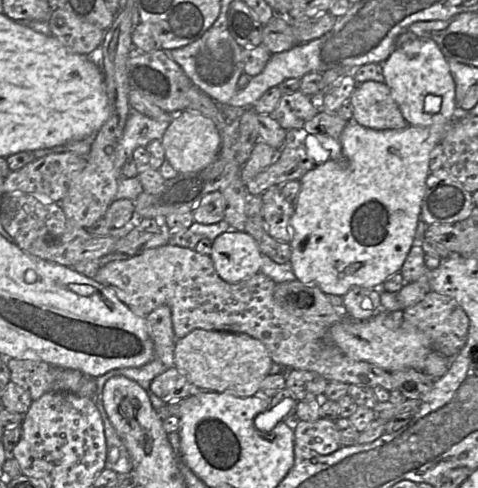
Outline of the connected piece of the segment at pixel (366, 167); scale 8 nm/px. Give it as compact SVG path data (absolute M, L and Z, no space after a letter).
M349 120L339 139L332 140L337 143L337 158L329 158L322 164L316 165L308 171L300 181L300 191L295 200L295 210L290 219L291 227L291 258L289 264L296 276L296 279L305 285L315 286L327 295L338 295L343 297L353 286L374 288L382 286L383 282L393 274L398 273L414 244L414 237L417 224L421 214L422 201L426 191L426 180L430 173L429 155L437 143L441 142L449 126L421 127L407 125L403 129L374 130L359 125L354 120Z

